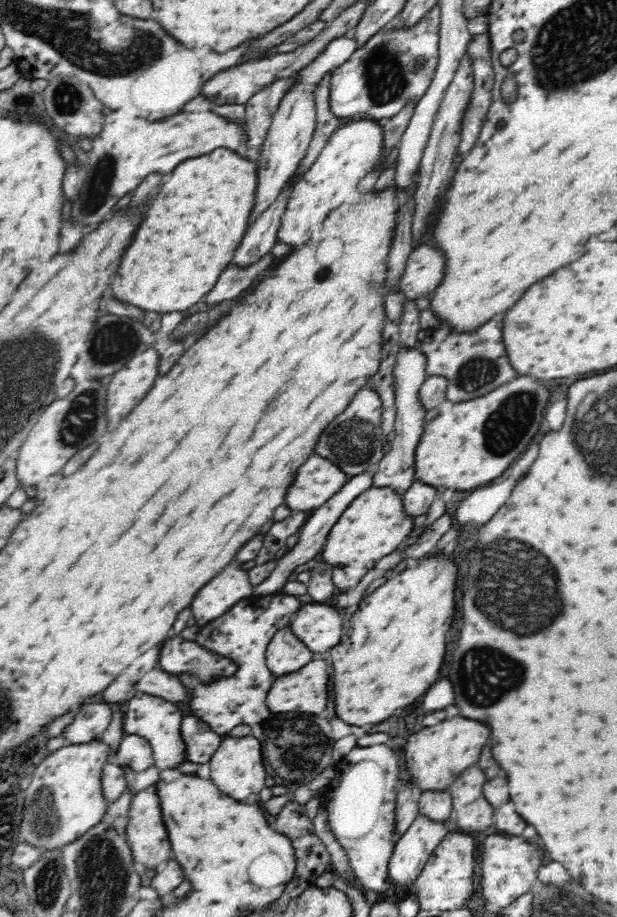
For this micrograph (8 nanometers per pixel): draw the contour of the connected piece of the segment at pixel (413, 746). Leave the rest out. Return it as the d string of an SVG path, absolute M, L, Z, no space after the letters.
M454 716L450 720L444 720L436 726L430 726L430 728L424 728L416 734L412 734L408 738L408 744L406 744L406 767L408 767L407 775L411 777L410 781L416 786L416 791L441 791L447 789L458 776L467 770L469 767L476 765L478 758L480 758L480 750L488 744L488 738L492 734L488 732L488 726L478 722L478 720L468 720L468 718L462 718L462 716Z

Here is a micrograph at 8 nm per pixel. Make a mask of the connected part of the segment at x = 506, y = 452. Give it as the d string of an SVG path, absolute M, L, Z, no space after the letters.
M517 375L514 380L504 383L484 396L445 406L438 416L424 426L424 434L420 436L414 454L414 478L439 490L454 488L456 491L469 491L502 476L510 462L518 458L530 446L532 438L538 434L550 396L550 390L540 384L536 377Z

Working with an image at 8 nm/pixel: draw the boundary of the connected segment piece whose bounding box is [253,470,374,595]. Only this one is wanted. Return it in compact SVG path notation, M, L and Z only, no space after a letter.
M372 470L364 471L362 474L349 477L346 484L336 492L336 496L332 496L332 500L328 500L326 504L322 504L322 506L313 509L312 515L306 520L304 526L302 526L302 530L299 532L298 542L294 544L294 548L288 550L286 554L278 560L274 570L268 578L253 587L253 594L267 595L275 593L276 591L282 591L283 586L287 583L286 579L293 573L293 570L297 566L300 566L300 564L306 564L308 560L312 560L318 552L322 551L322 546L324 546L326 538L328 538L328 532L332 530L332 526L336 524L336 520L342 516L342 512L348 508L350 503L358 498L361 492L372 487L372 478L374 478L374 471Z

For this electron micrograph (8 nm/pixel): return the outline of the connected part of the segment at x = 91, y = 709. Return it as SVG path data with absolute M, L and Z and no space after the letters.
M88 704L76 715L63 735L72 744L86 744L98 740L112 719L109 704Z

